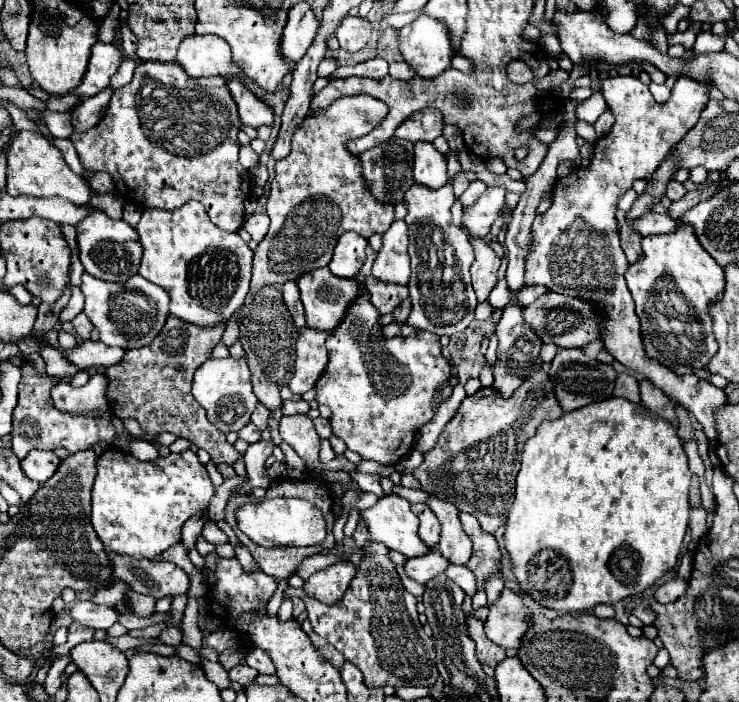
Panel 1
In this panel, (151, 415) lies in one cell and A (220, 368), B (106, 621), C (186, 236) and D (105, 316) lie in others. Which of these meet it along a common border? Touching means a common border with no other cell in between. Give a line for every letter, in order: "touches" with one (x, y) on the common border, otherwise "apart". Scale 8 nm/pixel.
A: touches (200, 404)
B: apart
C: touches (196, 324)
D: touches (153, 339)

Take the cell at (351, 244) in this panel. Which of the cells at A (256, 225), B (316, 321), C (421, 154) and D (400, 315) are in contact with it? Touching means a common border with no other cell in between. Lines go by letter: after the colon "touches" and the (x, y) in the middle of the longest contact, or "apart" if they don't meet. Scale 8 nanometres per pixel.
A: apart
B: touches (339, 276)
C: apart
D: apart

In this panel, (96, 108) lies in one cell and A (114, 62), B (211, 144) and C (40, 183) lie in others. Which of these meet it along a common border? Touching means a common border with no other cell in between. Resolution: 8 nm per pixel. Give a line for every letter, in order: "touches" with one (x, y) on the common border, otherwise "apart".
A: touches (97, 93)
B: touches (99, 119)
C: apart

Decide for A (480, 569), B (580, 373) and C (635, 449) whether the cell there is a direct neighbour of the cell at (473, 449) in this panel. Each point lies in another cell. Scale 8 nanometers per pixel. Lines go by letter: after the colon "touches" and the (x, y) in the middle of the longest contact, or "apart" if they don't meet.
A: touches (477, 520)
B: touches (553, 390)
C: touches (520, 462)

